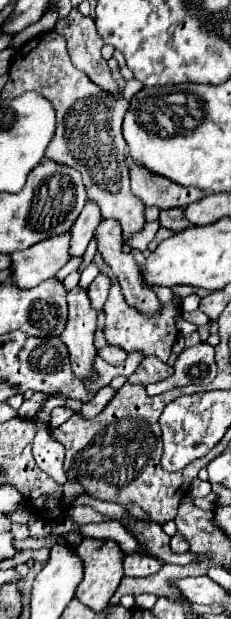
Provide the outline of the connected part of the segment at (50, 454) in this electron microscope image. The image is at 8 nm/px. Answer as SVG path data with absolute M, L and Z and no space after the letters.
M52 394L48 398L48 402L44 404L44 408L36 414L34 424L38 426L36 436L34 436L34 458L36 464L50 476L54 478L58 484L66 482L66 474L62 470L62 462L64 462L64 446L56 440L50 438L48 434L48 426L50 426L50 410L56 406L64 406L68 402L66 394Z

